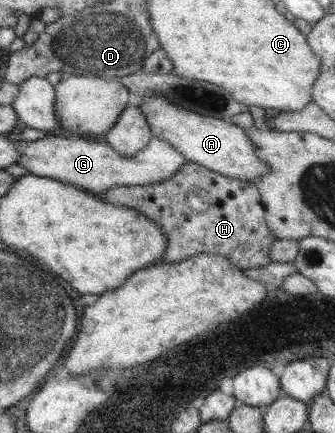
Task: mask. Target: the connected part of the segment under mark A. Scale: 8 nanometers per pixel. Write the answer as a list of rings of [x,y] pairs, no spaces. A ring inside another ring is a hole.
[[[161,96],[142,98],[142,103],[138,105],[138,108],[141,109],[149,124],[151,135],[168,142],[187,162],[202,165],[202,167],[226,177],[246,181],[254,179],[254,177],[262,177],[270,171],[268,165],[255,155],[245,130],[240,129],[238,125],[233,125],[232,122],[190,113],[186,109],[167,103],[167,100]]]

